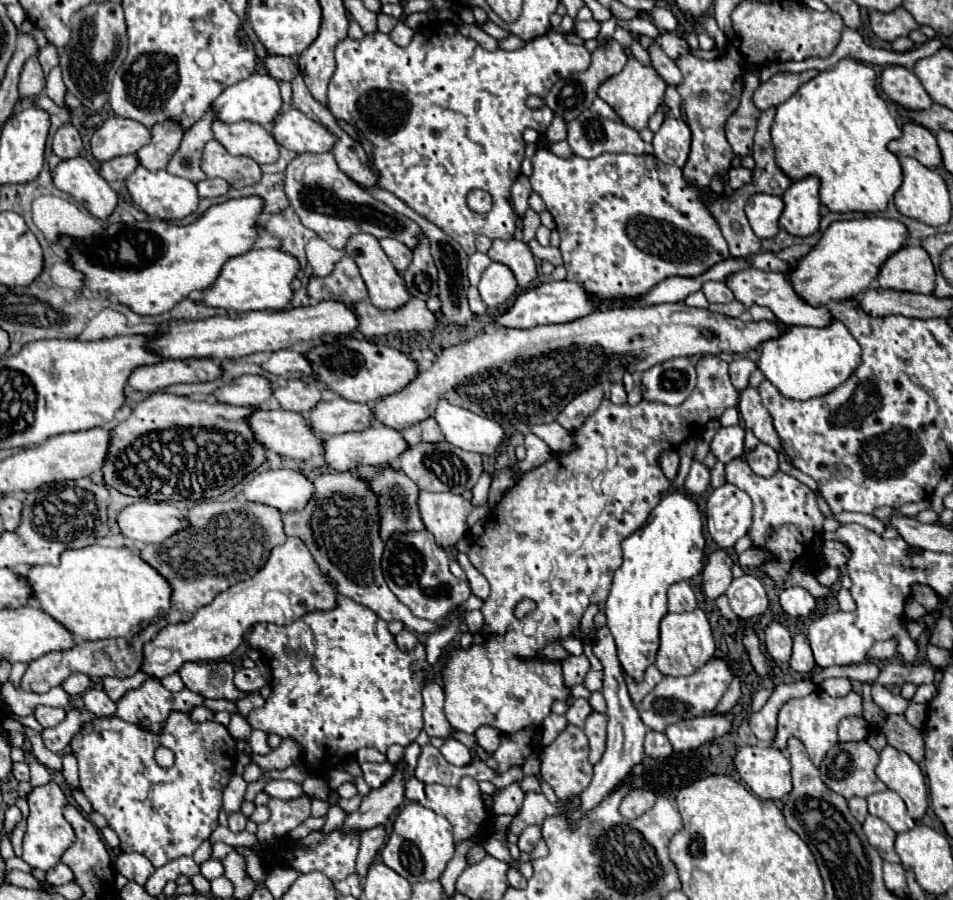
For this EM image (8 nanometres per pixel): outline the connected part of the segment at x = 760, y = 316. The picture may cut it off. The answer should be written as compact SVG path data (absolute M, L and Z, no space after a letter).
M752 305L748 311L750 311L750 315L752 315L754 321L776 321L776 315L770 309L766 309L766 307Z

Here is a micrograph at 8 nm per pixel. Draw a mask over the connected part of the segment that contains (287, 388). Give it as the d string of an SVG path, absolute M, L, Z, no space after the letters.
M288 381L284 387L274 387L272 395L278 399L282 409L296 413L306 413L320 401L320 389L304 385L302 381Z

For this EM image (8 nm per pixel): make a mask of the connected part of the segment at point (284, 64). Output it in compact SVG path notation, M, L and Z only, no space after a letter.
M268 55L264 61L268 73L278 81L292 81L298 75L298 65L290 57Z

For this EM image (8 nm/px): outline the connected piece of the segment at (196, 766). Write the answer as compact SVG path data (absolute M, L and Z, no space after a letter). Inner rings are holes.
M174 711L170 713L160 735L122 721L116 715L108 719L88 721L72 737L70 751L78 761L80 785L84 795L92 803L92 809L104 815L108 825L116 831L116 835L120 837L120 849L126 853L142 853L152 861L154 867L162 867L182 855L192 857L200 843L208 839L210 833L216 829L218 811L222 807L222 789L228 785L234 765L236 741L230 737L228 729L216 721L194 723L190 721L188 713ZM158 745L164 745L174 753L176 761L170 769L162 769L154 761L154 751Z

